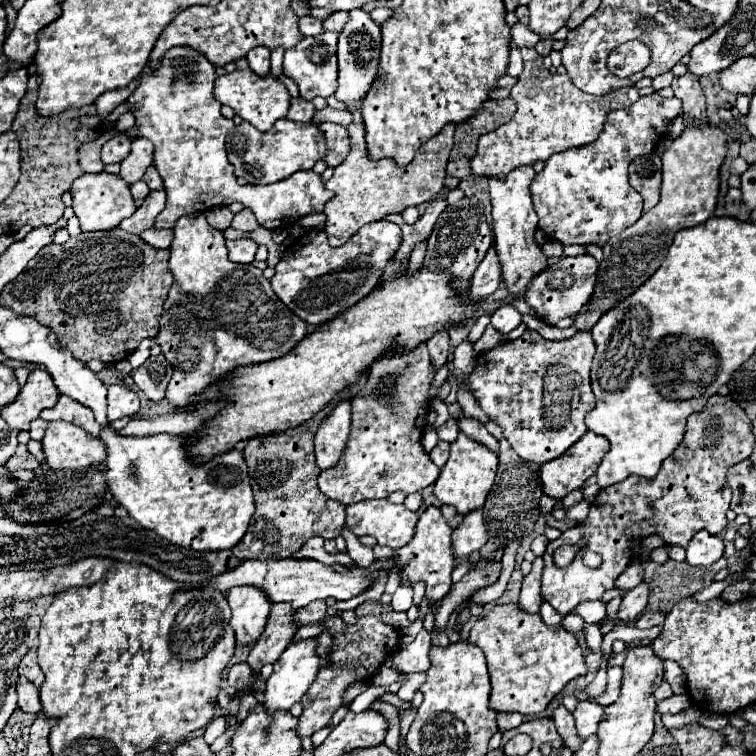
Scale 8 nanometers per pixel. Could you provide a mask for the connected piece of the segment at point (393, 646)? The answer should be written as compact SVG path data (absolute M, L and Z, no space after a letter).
M314 600L306 608L298 608L294 612L296 626L308 626L308 624L322 622L324 632L332 634L332 650L328 654L328 666L320 666L316 680L302 696L304 712L296 724L296 732L300 738L312 736L316 730L328 726L332 714L342 706L344 692L348 690L348 686L354 682L370 682L372 676L376 674L376 670L386 662L386 658L390 658L398 650L400 632L394 626L382 622L382 610L384 610L382 602L366 600L364 604L360 604L354 610L356 612L354 624L344 624L344 620L340 616L328 616L324 600Z

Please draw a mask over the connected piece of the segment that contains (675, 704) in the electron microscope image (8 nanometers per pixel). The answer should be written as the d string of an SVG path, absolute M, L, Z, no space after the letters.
M688 694L670 696L670 698L660 700L660 702L656 704L656 712L660 712L660 714L678 714L678 712L686 710L690 704L692 704L692 702L690 702Z

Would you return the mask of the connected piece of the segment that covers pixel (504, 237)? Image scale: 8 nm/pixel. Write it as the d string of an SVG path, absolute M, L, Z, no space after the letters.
M520 166L512 170L504 178L490 176L490 200L492 200L492 218L494 218L494 236L496 236L496 252L502 264L502 278L506 280L508 290L516 296L522 298L524 290L528 286L528 280L536 276L536 272L546 268L546 256L538 248L534 240L534 230L538 224L538 216L532 208L530 200L530 182L534 176L532 166Z

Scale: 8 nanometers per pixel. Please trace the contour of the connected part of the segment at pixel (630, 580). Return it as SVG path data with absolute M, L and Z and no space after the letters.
M628 566L616 580L616 588L620 590L630 590L634 588L638 582L644 580L644 572L642 572L642 566Z

